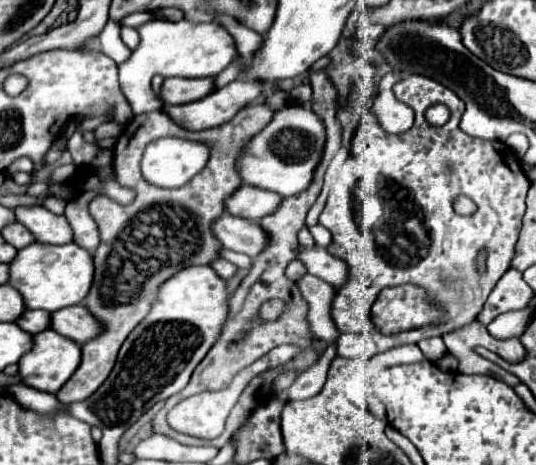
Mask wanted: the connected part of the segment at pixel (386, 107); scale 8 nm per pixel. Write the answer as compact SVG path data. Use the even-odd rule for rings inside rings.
M396 71L386 73L380 79L378 95L376 95L376 101L374 101L376 119L382 125L382 129L388 131L388 133L402 133L408 127L412 127L412 121L414 121L412 111L406 105L398 103L398 99L394 99L394 95L392 95L392 85L396 81L398 81Z

